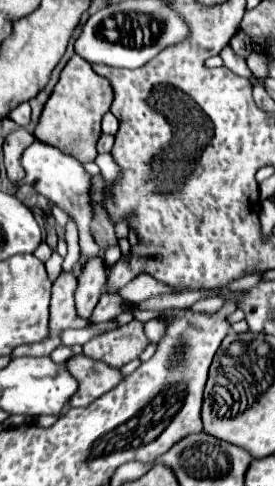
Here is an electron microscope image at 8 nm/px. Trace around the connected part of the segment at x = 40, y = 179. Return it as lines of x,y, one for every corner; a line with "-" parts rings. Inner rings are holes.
34,141
30,147
26,147
26,151
22,153
22,167
26,171
24,183
30,183
40,195
44,195
48,201
52,201
56,207
60,207
78,227
79,245
81,250
81,258
78,265
82,265
86,259
100,255
100,248
94,242
90,225
94,221
94,205
92,205
92,177
86,173
84,165
70,157
64,155
62,151
54,149
52,145

